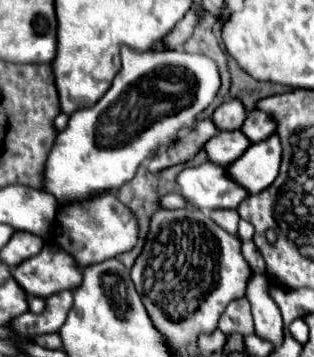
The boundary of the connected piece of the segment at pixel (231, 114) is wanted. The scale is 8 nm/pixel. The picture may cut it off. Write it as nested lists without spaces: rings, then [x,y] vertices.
[[[231,98],[231,100],[223,102],[223,104],[213,112],[211,120],[213,120],[213,124],[217,126],[217,130],[223,132],[223,130],[239,130],[241,124],[245,122],[245,116],[247,116],[247,112],[245,112],[243,104],[241,104],[239,100],[233,100],[233,98]]]

